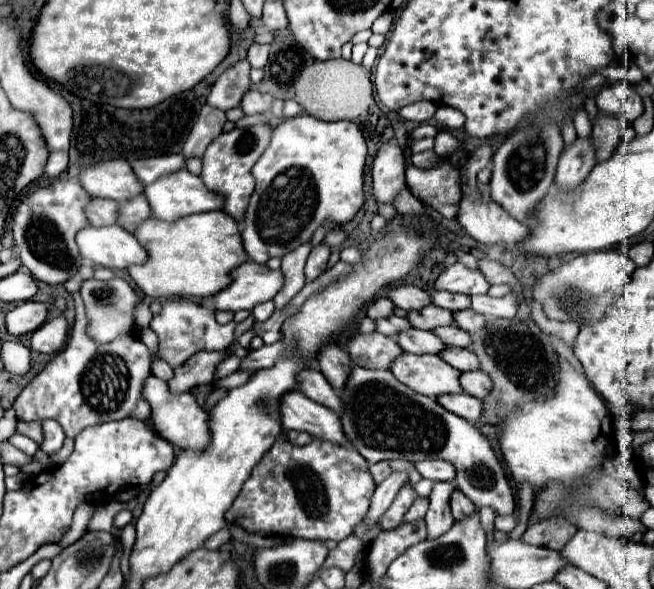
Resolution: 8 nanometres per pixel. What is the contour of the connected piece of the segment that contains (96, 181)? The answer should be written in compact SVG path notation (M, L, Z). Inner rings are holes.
M121 157L83 167L79 171L79 183L89 195L99 195L119 203L131 199L131 195L143 193L143 185L135 179L131 165Z

